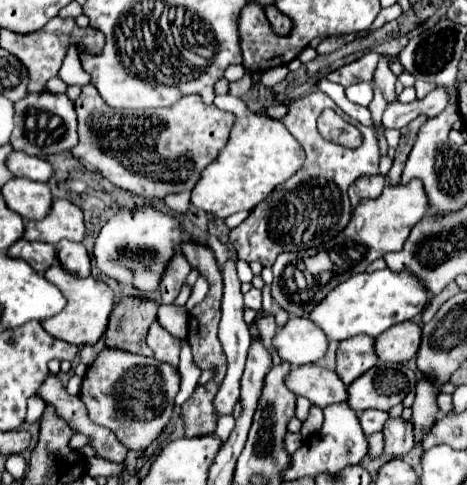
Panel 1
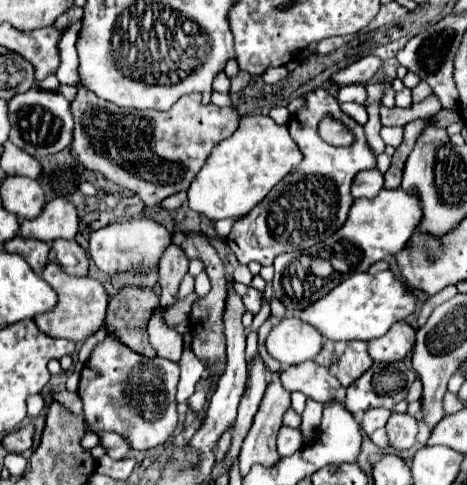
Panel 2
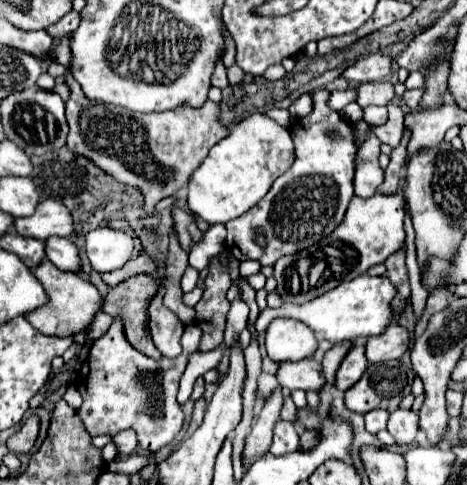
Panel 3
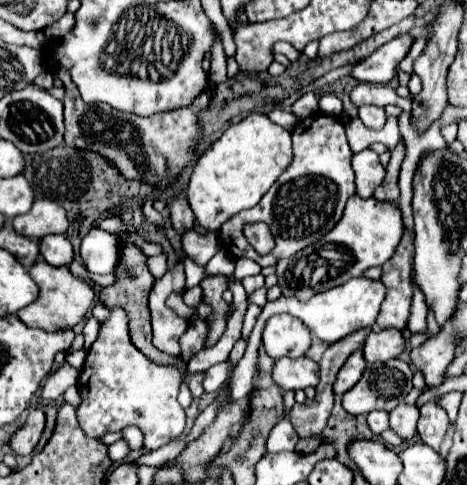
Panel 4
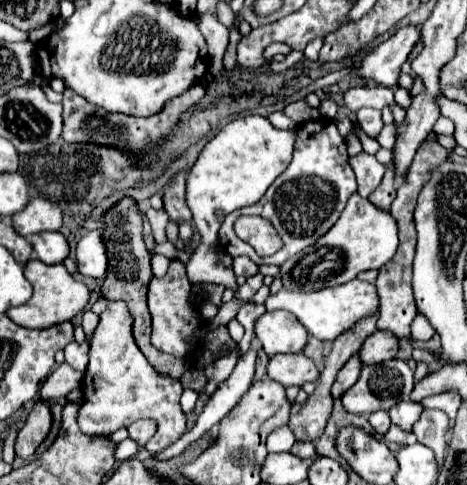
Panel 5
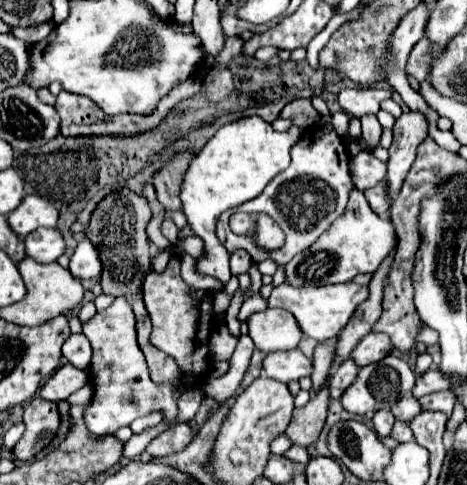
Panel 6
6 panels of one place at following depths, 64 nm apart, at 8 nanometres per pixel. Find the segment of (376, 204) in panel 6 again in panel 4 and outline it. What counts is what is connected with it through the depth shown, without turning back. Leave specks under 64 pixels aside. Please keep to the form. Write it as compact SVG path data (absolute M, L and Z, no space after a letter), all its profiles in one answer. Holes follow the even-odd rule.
M400 142L400 144L392 150L390 164L386 166L386 178L384 178L384 182L382 182L382 184L376 188L376 192L374 192L374 198L376 198L376 200L398 202L398 198L400 198L398 172L400 172L402 160L404 160L404 142Z

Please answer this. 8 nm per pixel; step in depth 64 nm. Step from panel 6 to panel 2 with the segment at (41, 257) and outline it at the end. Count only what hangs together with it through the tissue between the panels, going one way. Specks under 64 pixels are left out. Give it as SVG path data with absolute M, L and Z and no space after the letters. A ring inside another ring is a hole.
M54 240L50 260L70 276L86 276L88 272L88 256L74 240Z

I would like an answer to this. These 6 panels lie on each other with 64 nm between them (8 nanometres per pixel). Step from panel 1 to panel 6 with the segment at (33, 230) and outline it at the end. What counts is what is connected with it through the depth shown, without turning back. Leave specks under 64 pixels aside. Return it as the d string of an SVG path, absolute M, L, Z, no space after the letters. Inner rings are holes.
M36 194L24 196L20 206L8 214L8 224L18 236L26 236L40 226L54 228L56 222L58 222L58 210L48 200Z

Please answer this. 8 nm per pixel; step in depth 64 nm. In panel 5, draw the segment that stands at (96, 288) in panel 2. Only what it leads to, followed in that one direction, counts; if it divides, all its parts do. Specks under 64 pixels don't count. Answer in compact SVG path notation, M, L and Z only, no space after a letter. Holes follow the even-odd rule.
M30 260L24 266L24 276L32 284L34 294L28 300L28 304L10 308L6 312L12 322L22 324L24 328L48 328L52 324L72 320L78 312L82 312L86 308L86 304L90 300L90 292L86 288L86 284L76 280L62 264L48 266L48 264L40 264L40 260Z

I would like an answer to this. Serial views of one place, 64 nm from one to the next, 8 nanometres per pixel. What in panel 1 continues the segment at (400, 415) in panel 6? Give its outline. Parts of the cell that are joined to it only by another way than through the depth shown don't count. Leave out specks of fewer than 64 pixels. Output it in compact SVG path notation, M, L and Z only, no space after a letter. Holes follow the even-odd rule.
M388 418L384 424L384 452L392 458L406 454L414 446L412 422L404 418Z

